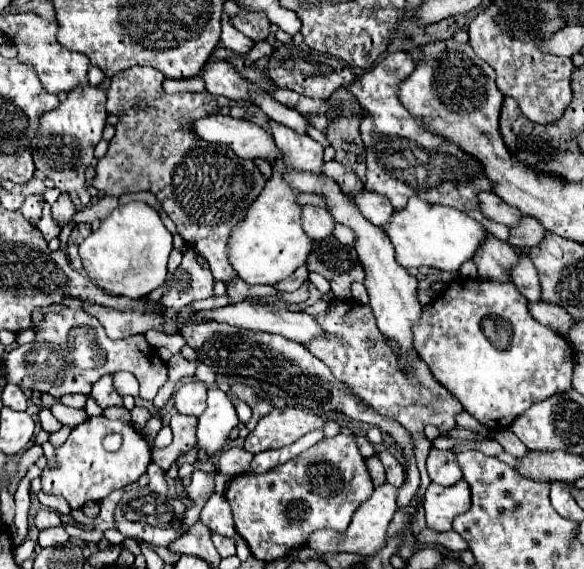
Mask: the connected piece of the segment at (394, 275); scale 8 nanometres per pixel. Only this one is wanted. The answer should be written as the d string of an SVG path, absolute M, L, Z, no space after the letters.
M286 169L284 173L284 181L288 185L292 185L292 189L300 191L300 193L314 193L314 195L322 195L324 201L328 203L328 211L332 213L332 217L336 219L336 223L342 223L346 227L350 227L354 231L354 249L358 253L358 259L364 267L364 285L370 297L370 305L378 323L378 329L388 337L388 339L396 339L400 349L402 349L402 365L410 367L410 351L414 349L412 345L412 325L420 319L420 309L422 305L416 299L416 289L418 289L418 281L416 277L408 275L408 271L402 265L396 265L394 259L394 245L388 239L388 235L372 225L358 209L356 205L342 193L340 185L324 175L314 175L308 171L296 171L296 169Z

